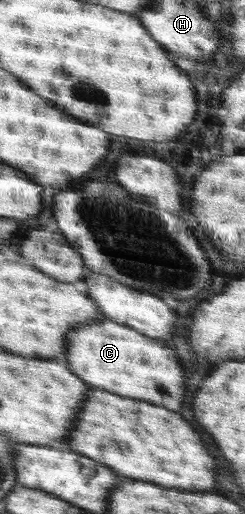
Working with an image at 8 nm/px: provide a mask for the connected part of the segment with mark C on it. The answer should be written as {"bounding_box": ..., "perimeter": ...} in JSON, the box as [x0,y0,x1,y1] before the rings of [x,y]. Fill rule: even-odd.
{"bounding_box":[65,319,186,410],"perimeter":[[[98,319],[72,329],[65,341],[66,364],[90,386],[136,400],[154,402],[158,406],[166,406],[168,410],[180,410],[184,404],[186,376],[180,368],[180,358],[164,344],[142,336],[140,331],[136,332],[132,327],[110,319]]]}

